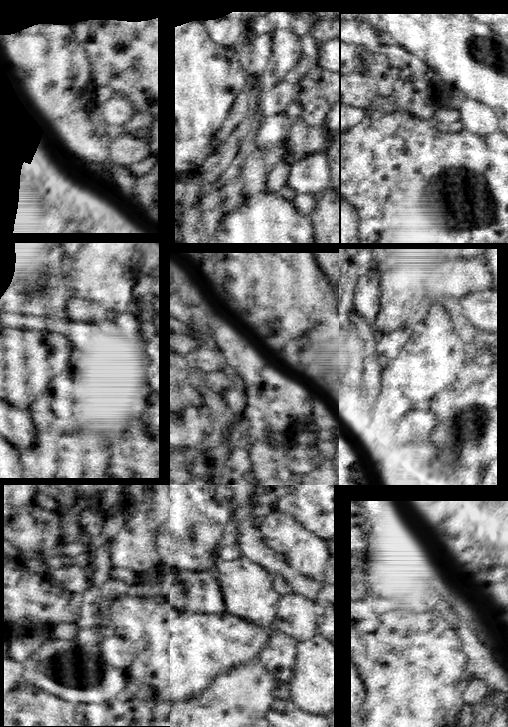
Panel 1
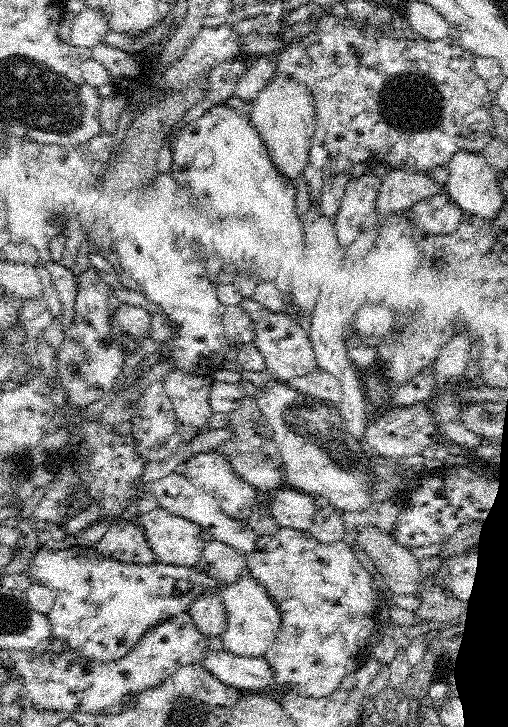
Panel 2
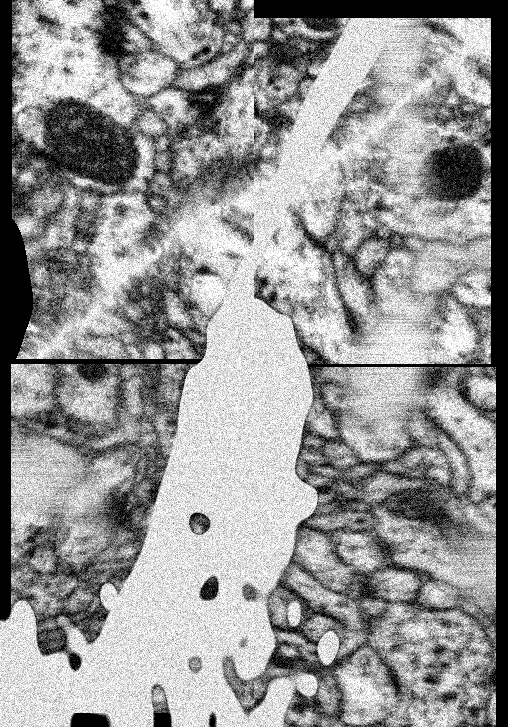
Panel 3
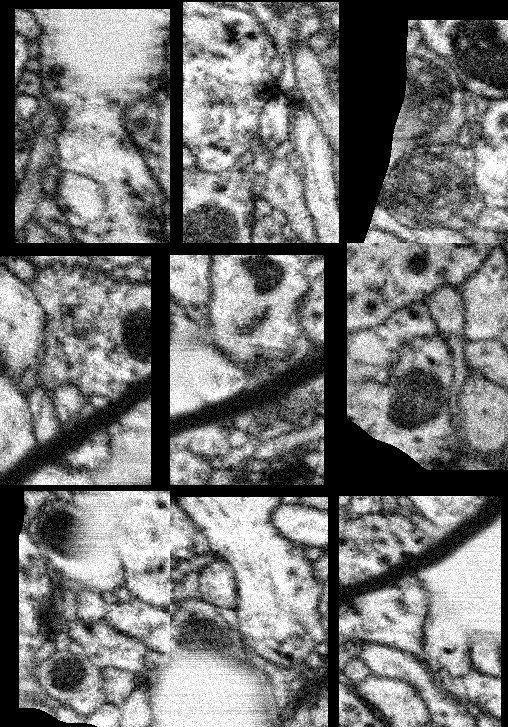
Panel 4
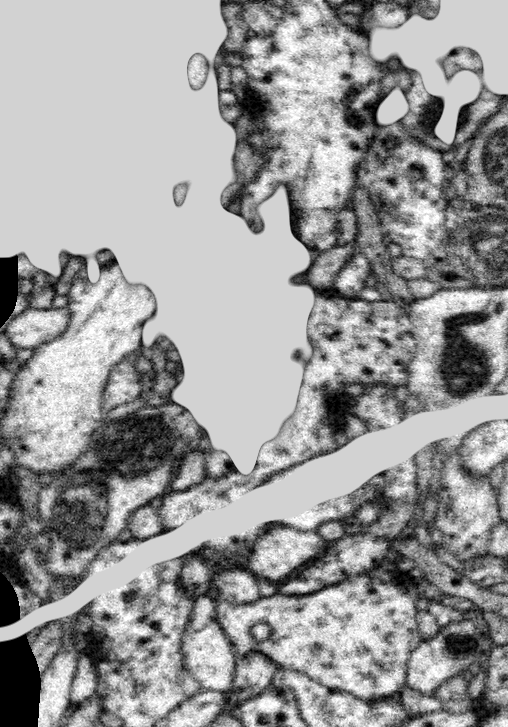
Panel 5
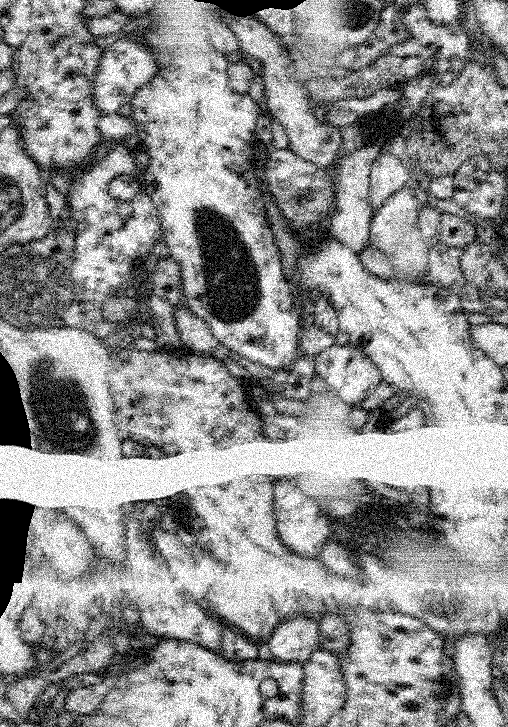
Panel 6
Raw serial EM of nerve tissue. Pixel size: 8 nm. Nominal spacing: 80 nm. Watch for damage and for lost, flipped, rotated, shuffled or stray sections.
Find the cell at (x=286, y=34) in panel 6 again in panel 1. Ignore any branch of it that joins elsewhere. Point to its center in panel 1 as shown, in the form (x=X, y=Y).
(x=285, y=51)

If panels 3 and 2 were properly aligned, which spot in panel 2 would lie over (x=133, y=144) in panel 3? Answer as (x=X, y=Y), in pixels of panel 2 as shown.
(x=75, y=96)

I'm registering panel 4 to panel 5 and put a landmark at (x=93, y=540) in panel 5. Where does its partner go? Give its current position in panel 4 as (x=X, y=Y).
(x=264, y=7)

